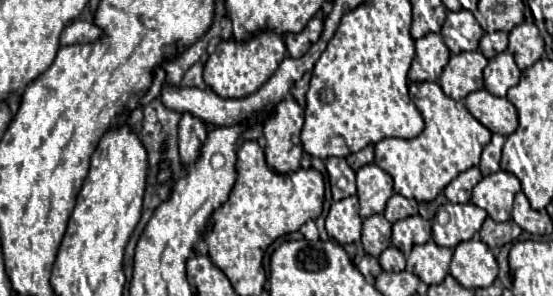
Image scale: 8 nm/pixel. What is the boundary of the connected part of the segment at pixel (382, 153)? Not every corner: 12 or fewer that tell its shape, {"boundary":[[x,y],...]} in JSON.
{"boundary":[[439,83],[411,99],[425,129],[381,139],[375,163],[433,201],[491,139]]}

